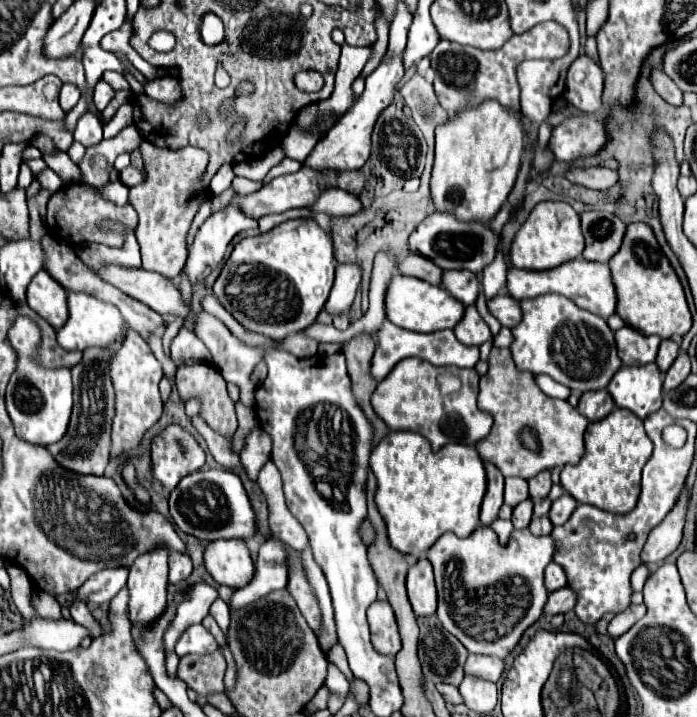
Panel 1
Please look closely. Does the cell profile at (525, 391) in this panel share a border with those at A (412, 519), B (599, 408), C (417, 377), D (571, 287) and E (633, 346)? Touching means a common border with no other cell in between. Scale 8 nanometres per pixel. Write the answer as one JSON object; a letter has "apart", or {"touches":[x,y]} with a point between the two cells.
{"A":{"touches":[479,454]},"B":{"touches":[582,414]},"C":{"touches":[484,411]},"D":"apart","E":"apart"}

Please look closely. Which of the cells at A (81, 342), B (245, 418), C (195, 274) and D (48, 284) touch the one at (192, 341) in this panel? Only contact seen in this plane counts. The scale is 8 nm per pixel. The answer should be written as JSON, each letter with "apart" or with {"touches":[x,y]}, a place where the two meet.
{"A":"apart","B":"apart","C":"apart","D":"apart"}

